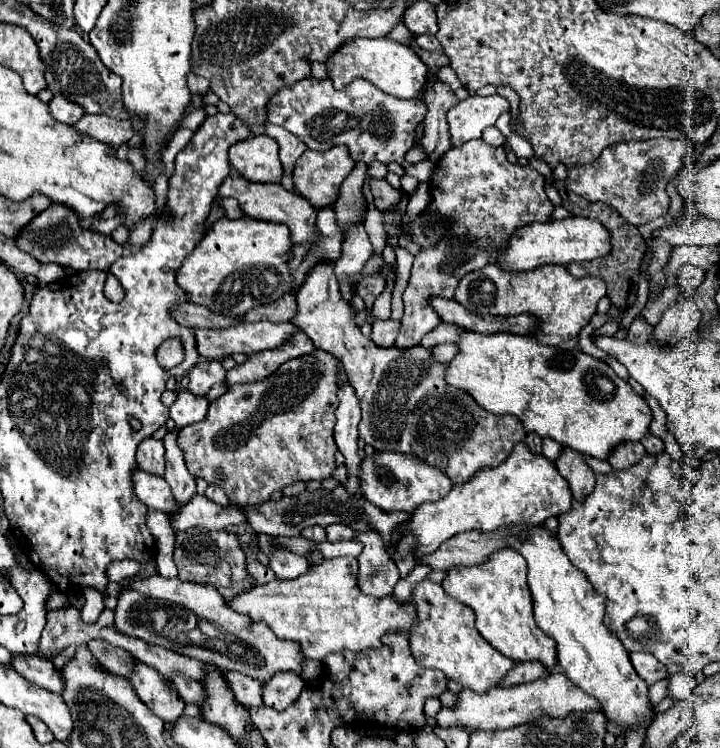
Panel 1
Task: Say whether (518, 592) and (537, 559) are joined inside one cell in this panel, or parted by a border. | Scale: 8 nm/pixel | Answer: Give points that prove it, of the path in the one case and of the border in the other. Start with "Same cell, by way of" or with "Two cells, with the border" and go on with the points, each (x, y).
Two cells, with the border (511, 547), (526, 559), (527, 583), (532, 595), (534, 616), (538, 626), (551, 639), (556, 641), (558, 662)

